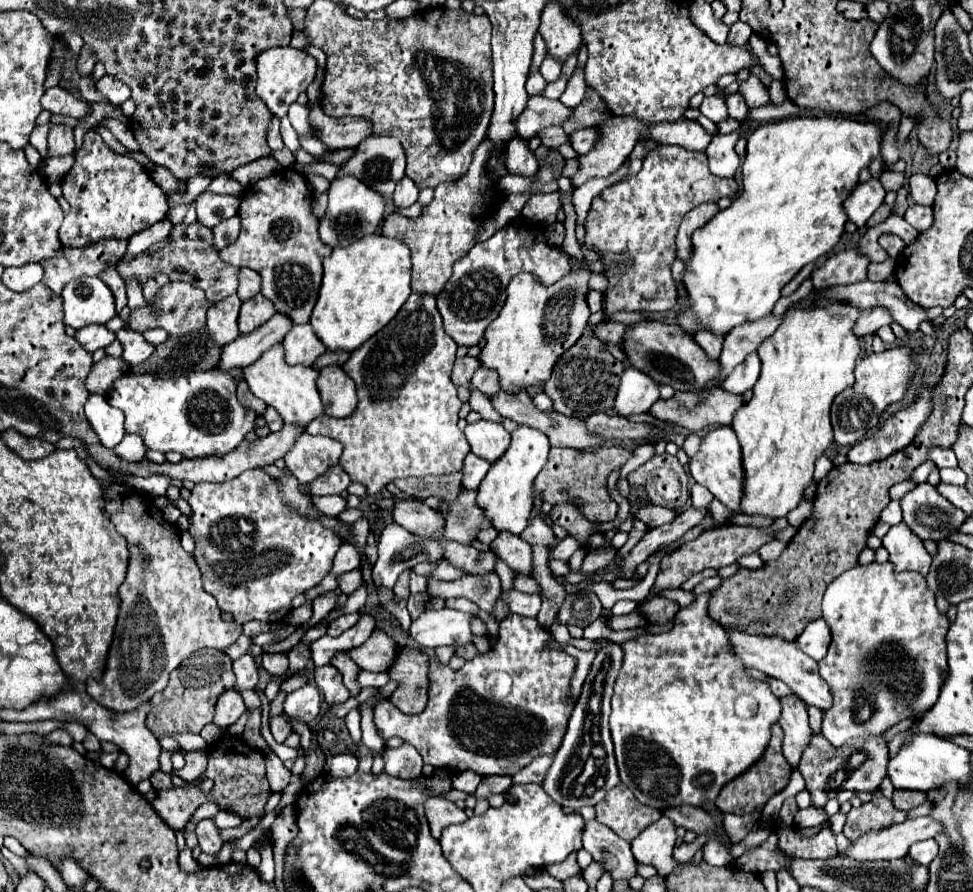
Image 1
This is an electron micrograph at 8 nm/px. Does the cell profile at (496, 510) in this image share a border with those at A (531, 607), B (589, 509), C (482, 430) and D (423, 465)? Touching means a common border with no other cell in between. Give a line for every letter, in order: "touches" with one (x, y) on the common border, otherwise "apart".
A: apart
B: touches (539, 471)
C: touches (504, 451)
D: apart

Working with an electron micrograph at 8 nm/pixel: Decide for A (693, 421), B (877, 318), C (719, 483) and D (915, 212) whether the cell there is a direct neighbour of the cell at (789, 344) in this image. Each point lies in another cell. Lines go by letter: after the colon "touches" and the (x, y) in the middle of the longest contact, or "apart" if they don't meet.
A: touches (733, 413)
B: touches (854, 325)
C: touches (741, 465)
D: apart

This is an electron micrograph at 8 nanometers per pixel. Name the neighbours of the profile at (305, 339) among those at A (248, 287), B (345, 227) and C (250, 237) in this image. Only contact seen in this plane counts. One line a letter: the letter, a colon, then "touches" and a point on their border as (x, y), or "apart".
A: apart
B: apart
C: touches (301, 323)

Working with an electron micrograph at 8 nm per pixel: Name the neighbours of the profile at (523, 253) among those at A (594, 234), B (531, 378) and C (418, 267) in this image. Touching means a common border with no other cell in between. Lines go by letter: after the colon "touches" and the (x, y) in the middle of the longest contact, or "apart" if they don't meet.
A: apart
B: touches (508, 285)
C: touches (452, 267)

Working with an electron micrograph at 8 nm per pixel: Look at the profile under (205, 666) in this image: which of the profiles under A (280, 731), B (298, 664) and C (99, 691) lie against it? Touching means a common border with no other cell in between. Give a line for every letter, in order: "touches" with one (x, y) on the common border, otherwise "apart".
A: apart
B: apart
C: touches (167, 682)

